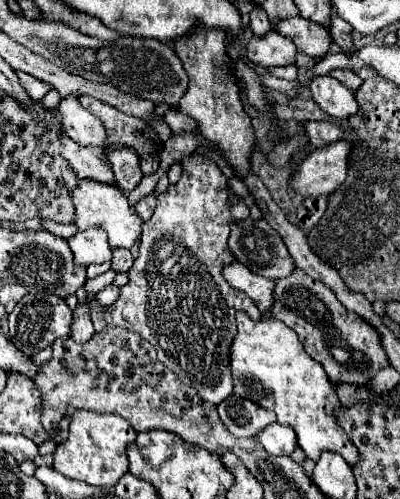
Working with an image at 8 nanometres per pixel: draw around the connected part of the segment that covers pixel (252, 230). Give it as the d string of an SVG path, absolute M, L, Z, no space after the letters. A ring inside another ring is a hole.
M246 217L242 221L232 221L230 223L228 247L230 247L232 255L256 275L262 275L262 277L268 277L268 279L276 281L276 279L286 277L294 271L294 263L292 263L292 257L288 255L286 245L282 243L280 235L264 219L252 221L250 217Z

